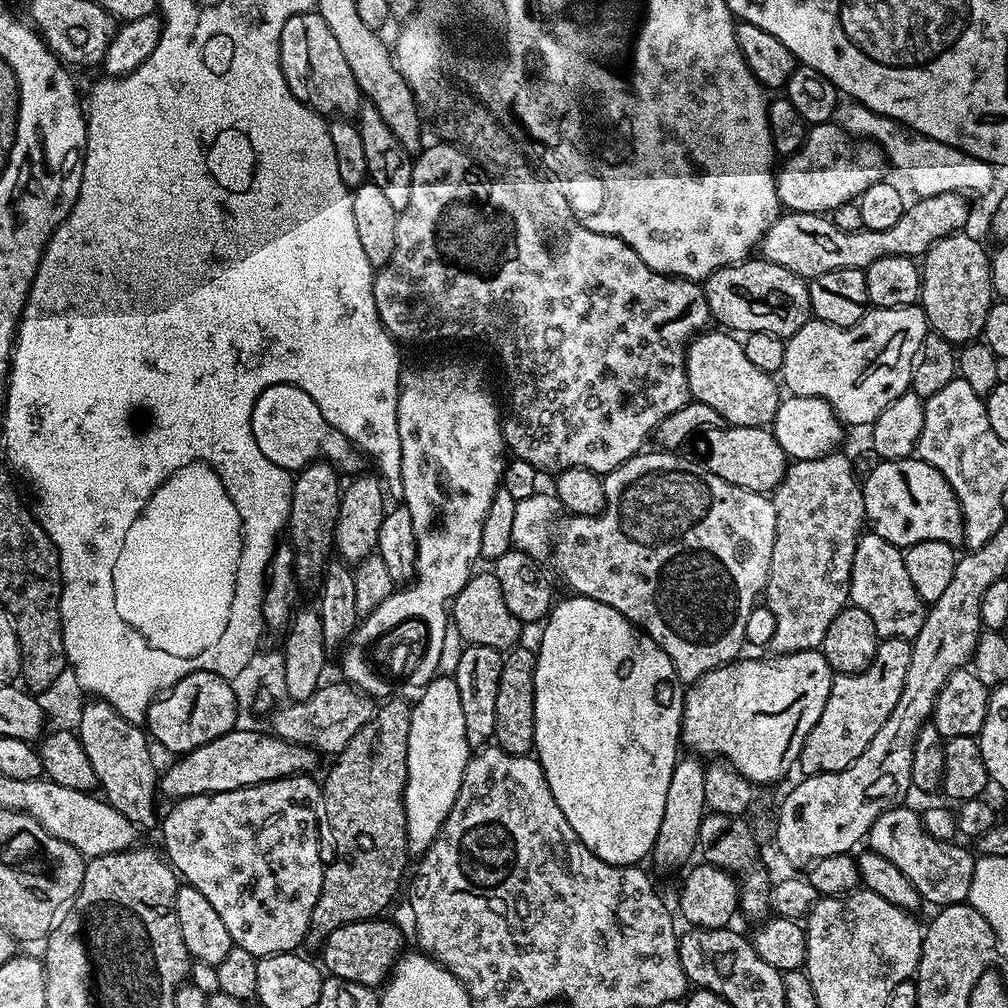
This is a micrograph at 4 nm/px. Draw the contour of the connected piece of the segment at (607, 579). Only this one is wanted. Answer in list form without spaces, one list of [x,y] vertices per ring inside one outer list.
[[[644,450],[644,451],[641,451],[641,452],[640,452],[640,453],[639,453],[639,454],[637,454],[637,455],[635,455],[635,456],[632,456],[632,457],[631,457],[631,458],[630,458],[630,459],[628,459],[628,461],[627,461],[627,462],[626,462],[626,463],[625,463],[625,464],[623,464],[623,465],[622,465],[622,466],[618,466],[618,467],[617,467],[617,468],[616,468],[616,469],[614,469],[614,471],[613,471],[613,472],[610,472],[610,473],[607,473],[607,475],[605,475],[605,476],[604,476],[604,477],[603,477],[603,482],[604,482],[604,488],[605,488],[605,494],[604,494],[604,499],[605,499],[605,501],[606,501],[606,506],[605,506],[605,507],[604,507],[604,508],[603,508],[603,509],[602,509],[602,510],[601,510],[601,512],[599,512],[599,514],[597,514],[597,515],[596,515],[596,516],[573,516],[573,515],[569,515],[569,516],[568,516],[568,517],[567,517],[567,519],[568,519],[568,521],[566,521],[566,522],[565,522],[565,524],[564,524],[564,529],[562,529],[562,528],[563,528],[563,524],[562,524],[562,527],[561,527],[561,528],[560,528],[560,529],[559,529],[559,532],[558,532],[558,535],[557,535],[557,536],[556,536],[556,537],[555,537],[555,540],[554,540],[554,561],[555,561],[555,560],[556,560],[556,568],[557,568],[557,570],[558,570],[558,571],[560,571],[560,576],[561,576],[561,578],[562,578],[562,579],[564,579],[564,580],[565,580],[565,582],[566,582],[566,583],[568,583],[568,584],[569,584],[569,586],[570,586],[570,587],[572,587],[572,588],[569,588],[569,589],[571,589],[571,591],[572,591],[572,592],[573,592],[573,593],[575,593],[575,595],[577,595],[577,596],[585,596],[585,597],[586,597],[586,598],[594,598],[594,599],[595,599],[595,600],[597,600],[597,601],[598,601],[598,602],[606,602],[606,606],[614,606],[614,610],[618,610],[618,614],[622,614],[622,615],[623,615],[623,616],[624,616],[624,617],[625,617],[625,618],[626,618],[626,619],[627,619],[627,620],[628,620],[628,621],[630,621],[630,623],[632,623],[632,624],[635,624],[635,625],[636,625],[636,627],[637,627],[637,628],[639,628],[639,629],[641,629],[641,630],[642,630],[642,631],[643,631],[643,632],[645,632],[645,634],[646,634],[646,635],[648,635],[648,637],[650,637],[650,639],[651,639],[651,640],[653,640],[653,641],[654,641],[654,642],[658,642],[658,646],[662,646],[662,650],[666,650],[666,654],[667,654],[667,655],[668,655],[668,657],[670,657],[670,658],[671,658],[671,660],[672,660],[672,665],[673,665],[673,666],[674,666],[674,670],[675,670],[675,671],[676,671],[676,677],[678,677],[678,679],[680,679],[680,681],[681,681],[681,682],[683,682],[683,683],[684,683],[684,684],[685,684],[685,685],[690,685],[690,684],[693,684],[693,683],[694,683],[694,681],[695,681],[695,680],[697,680],[697,679],[698,679],[698,678],[702,678],[702,677],[703,677],[703,676],[705,676],[705,674],[706,674],[706,673],[707,673],[707,672],[709,672],[709,671],[710,671],[710,670],[714,670],[714,669],[715,669],[715,668],[717,668],[717,667],[718,667],[718,666],[722,666],[722,665],[723,665],[723,664],[730,664],[730,663],[732,663],[732,661],[733,661],[733,660],[735,660],[735,659],[737,659],[737,657],[739,657],[739,656],[740,656],[740,655],[741,655],[741,652],[740,652],[740,648],[741,648],[741,649],[743,649],[743,648],[744,648],[744,647],[745,647],[745,643],[744,643],[744,635],[745,635],[745,634],[746,634],[746,618],[750,618],[750,610],[751,610],[751,609],[752,609],[752,608],[754,608],[754,607],[757,607],[757,604],[758,604],[758,601],[759,601],[759,600],[760,600],[760,599],[761,599],[761,596],[762,596],[762,593],[763,593],[763,591],[764,591],[764,587],[766,587],[766,586],[767,586],[767,584],[768,584],[768,575],[769,575],[769,574],[770,574],[770,558],[771,558],[771,557],[772,557],[772,555],[773,555],[773,554],[774,554],[774,534],[775,534],[775,533],[776,533],[776,515],[775,515],[775,514],[774,514],[774,506],[773,506],[773,505],[772,505],[772,501],[771,501],[771,499],[769,499],[769,497],[768,497],[768,496],[767,496],[767,495],[765,495],[765,493],[763,493],[763,492],[751,492],[751,491],[750,491],[750,490],[746,490],[746,489],[745,489],[745,488],[743,488],[743,487],[742,487],[742,486],[734,486],[734,485],[733,485],[733,484],[731,484],[731,483],[730,483],[730,482],[726,482],[726,481],[725,481],[725,480],[723,480],[723,479],[722,479],[722,478],[718,478],[718,477],[717,477],[717,476],[716,476],[716,475],[715,475],[715,474],[714,474],[714,473],[712,473],[712,472],[709,472],[709,471],[708,471],[708,469],[707,469],[707,467],[704,467],[704,466],[701,466],[701,465],[700,465],[700,468],[699,468],[699,466],[698,466],[698,465],[696,465],[696,464],[695,464],[695,462],[694,462],[694,461],[692,461],[692,460],[687,460],[687,458],[686,458],[686,457],[684,457],[684,456],[680,456],[680,455],[684,455],[684,454],[677,454],[677,453],[676,453],[676,452],[675,452],[675,451],[672,451],[672,450],[655,450],[655,451],[656,451],[656,452],[648,452],[648,451],[649,451],[649,450]]]

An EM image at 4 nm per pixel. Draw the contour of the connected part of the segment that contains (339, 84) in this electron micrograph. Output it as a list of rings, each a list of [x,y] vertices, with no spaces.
[[[313,10],[292,16],[282,26],[280,39],[280,65],[282,74],[296,97],[328,118],[352,118],[362,107],[362,93],[354,78],[354,70],[342,55],[342,46],[334,38],[330,26]]]

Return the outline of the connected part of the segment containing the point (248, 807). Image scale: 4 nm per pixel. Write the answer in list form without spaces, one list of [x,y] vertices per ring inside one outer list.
[[[301,774],[299,776],[287,776],[286,778],[278,778],[277,780],[271,780],[270,782],[262,782],[261,784],[255,784],[254,786],[246,786],[245,788],[239,788],[238,790],[226,790],[225,792],[207,792],[206,794],[198,794],[197,796],[188,796],[185,800],[175,801],[171,805],[172,809],[168,812],[168,817],[163,817],[162,828],[164,824],[164,848],[162,847],[163,855],[166,857],[169,864],[176,869],[177,873],[181,877],[184,876],[193,884],[196,888],[184,888],[184,886],[177,887],[176,889],[176,913],[178,914],[178,930],[184,929],[184,926],[188,926],[188,934],[192,934],[192,942],[194,946],[208,946],[208,956],[204,956],[200,959],[199,963],[202,964],[214,964],[218,965],[222,962],[222,958],[226,958],[226,954],[230,954],[230,950],[234,947],[241,948],[242,950],[250,950],[250,954],[254,954],[256,957],[273,956],[274,954],[282,954],[283,952],[296,952],[299,949],[299,944],[303,945],[308,939],[308,927],[312,921],[312,915],[314,914],[314,906],[318,902],[320,897],[320,891],[322,890],[322,882],[324,881],[324,869],[326,867],[325,857],[320,857],[320,836],[322,840],[322,817],[320,814],[320,789],[321,785],[312,781],[313,777],[308,774]]]

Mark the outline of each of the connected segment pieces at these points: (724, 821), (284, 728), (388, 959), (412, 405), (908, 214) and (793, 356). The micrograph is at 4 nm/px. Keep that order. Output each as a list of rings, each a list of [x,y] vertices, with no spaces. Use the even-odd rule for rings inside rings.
[[[709,811],[704,817],[702,826],[698,830],[698,852],[703,863],[712,864],[738,877],[740,890],[739,911],[744,912],[752,922],[760,922],[769,915],[772,903],[772,889],[768,872],[760,865],[760,852],[756,849],[756,838],[752,828],[747,824],[744,816],[731,816],[721,812]]]
[[[325,683],[316,689],[313,696],[303,702],[288,702],[285,703],[285,708],[277,707],[270,716],[271,735],[291,744],[305,744],[320,754],[323,752],[339,754],[348,744],[348,740],[354,738],[354,734],[358,734],[358,730],[362,730],[366,722],[370,722],[377,709],[373,697],[368,693],[359,691],[347,683],[339,683]]]
[[[388,918],[359,920],[347,924],[334,930],[324,939],[322,964],[329,977],[346,982],[358,982],[373,990],[379,989],[387,981],[403,953],[404,940],[401,930],[394,923],[384,919]]]
[[[436,364],[433,368],[412,368],[401,371],[400,393],[398,394],[398,438],[402,442],[402,470],[398,477],[398,483],[404,487],[403,507],[410,510],[410,518],[414,526],[414,538],[416,539],[416,571],[414,579],[407,586],[394,590],[387,596],[373,612],[367,613],[357,623],[351,636],[358,644],[364,644],[368,636],[376,636],[376,632],[384,632],[384,628],[392,628],[396,620],[409,620],[416,622],[421,620],[424,628],[428,631],[428,645],[424,648],[424,677],[425,681],[435,678],[441,671],[440,659],[444,656],[444,639],[450,636],[450,604],[452,597],[457,596],[466,586],[466,582],[474,575],[472,563],[481,559],[480,547],[482,546],[482,522],[486,522],[486,514],[490,510],[490,504],[494,502],[496,491],[502,487],[504,478],[504,466],[506,463],[506,449],[504,446],[504,429],[502,427],[502,412],[496,409],[496,400],[492,397],[490,389],[484,385],[484,380],[472,368],[464,364]]]
[[[947,192],[938,196],[922,196],[915,202],[909,203],[902,218],[898,218],[895,226],[890,230],[870,230],[863,228],[861,232],[847,232],[838,230],[834,222],[827,215],[818,212],[790,212],[785,211],[776,217],[776,220],[766,230],[763,240],[758,248],[763,259],[774,262],[778,266],[786,266],[794,274],[798,274],[804,280],[813,280],[818,274],[826,274],[826,270],[854,270],[855,268],[866,269],[870,262],[878,262],[883,256],[911,256],[913,258],[923,257],[924,253],[934,246],[942,238],[946,238],[952,232],[961,231],[968,220],[968,204],[963,195],[958,192]]]
[[[919,303],[897,308],[872,308],[849,328],[839,328],[813,318],[806,322],[806,326],[802,326],[802,330],[787,337],[782,369],[783,387],[788,387],[787,391],[793,396],[816,396],[819,400],[825,400],[836,413],[836,419],[845,425],[871,426],[878,414],[882,414],[882,410],[894,402],[894,398],[911,389],[912,367],[929,331],[928,319]]]

